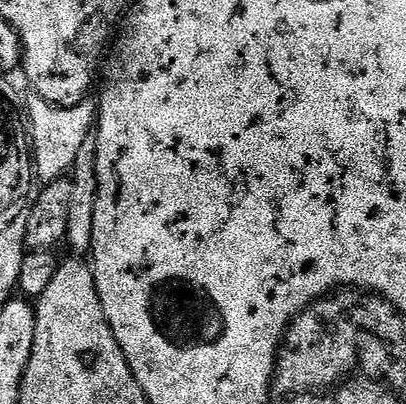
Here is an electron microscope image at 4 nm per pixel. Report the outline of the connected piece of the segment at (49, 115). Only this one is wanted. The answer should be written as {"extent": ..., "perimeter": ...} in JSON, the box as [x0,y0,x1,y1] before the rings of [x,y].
{"extent":[28,98,96,182],"perimeter":[[[37,98],[31,99],[31,104],[28,104],[28,135],[32,145],[32,157],[33,157],[33,167],[36,169],[36,176],[39,181],[49,182],[51,180],[63,179],[71,171],[73,163],[76,162],[76,154],[79,153],[80,146],[83,145],[84,140],[91,135],[92,129],[96,124],[96,104],[93,99],[87,98],[82,100],[76,106],[71,108],[58,108],[54,104],[49,104],[47,100],[39,100]]]}

